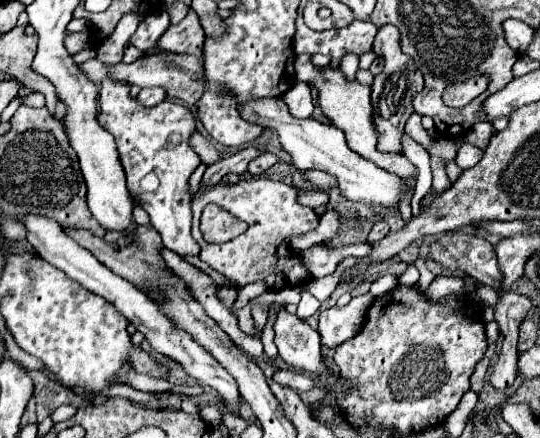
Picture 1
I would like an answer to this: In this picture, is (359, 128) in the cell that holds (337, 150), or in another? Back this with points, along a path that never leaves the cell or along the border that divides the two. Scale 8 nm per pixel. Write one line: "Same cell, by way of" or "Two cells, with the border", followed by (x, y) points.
Two cells, with the border (331, 123), (345, 133), (347, 144), (353, 152), (365, 157), (373, 162), (373, 164), (387, 169), (387, 172), (392, 172), (404, 179)

